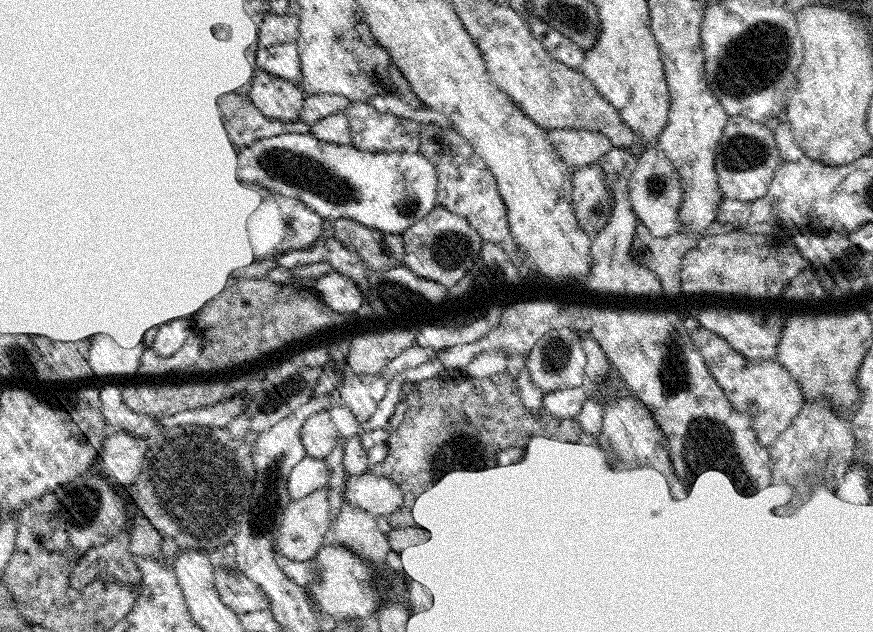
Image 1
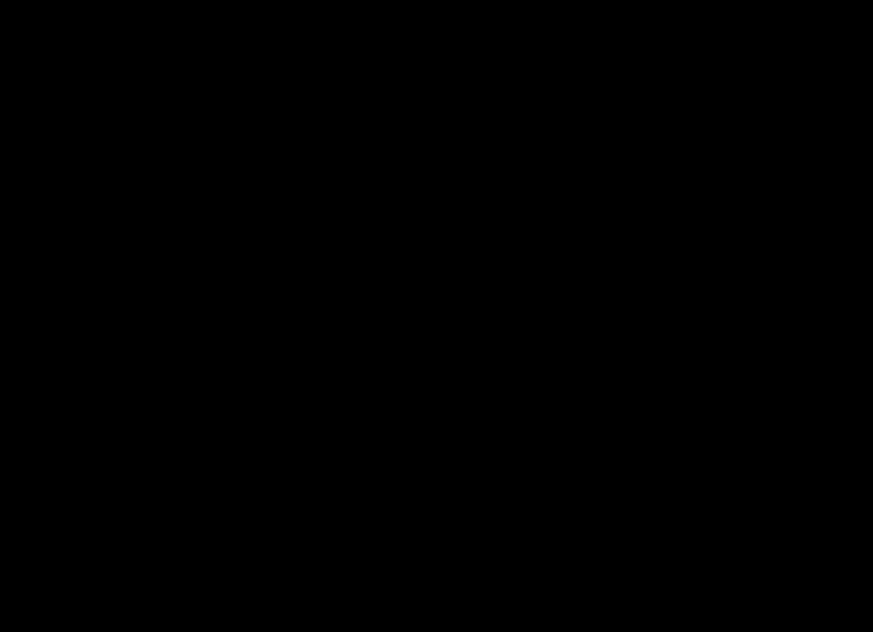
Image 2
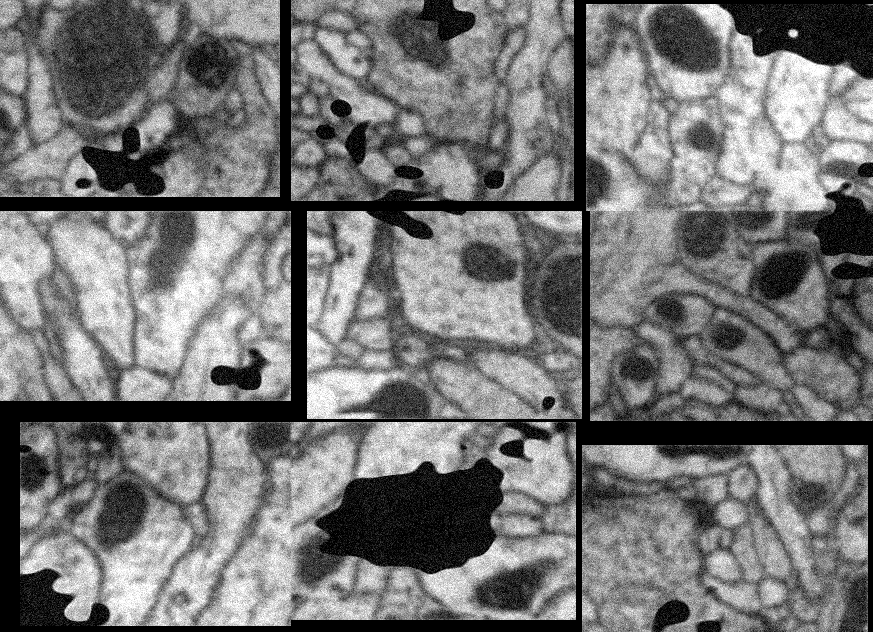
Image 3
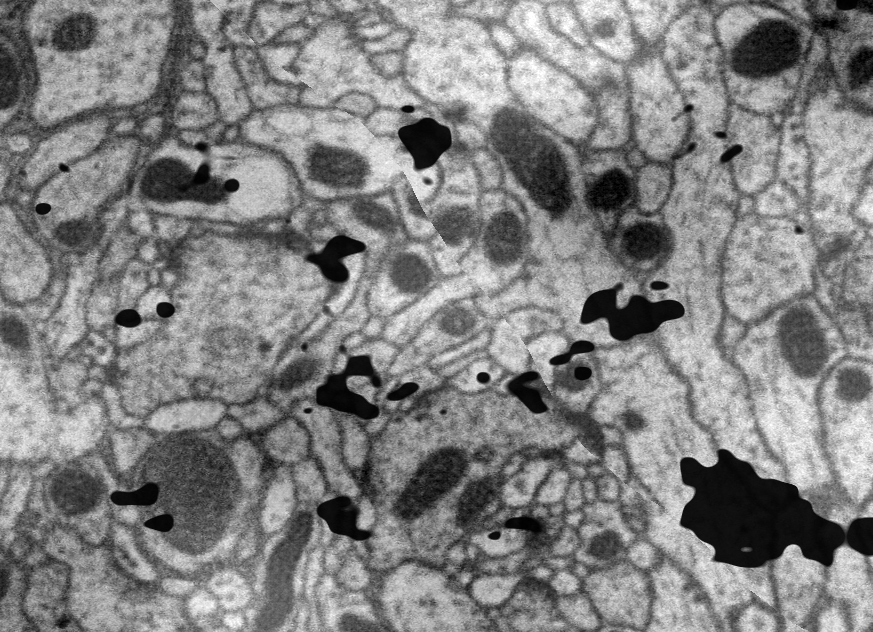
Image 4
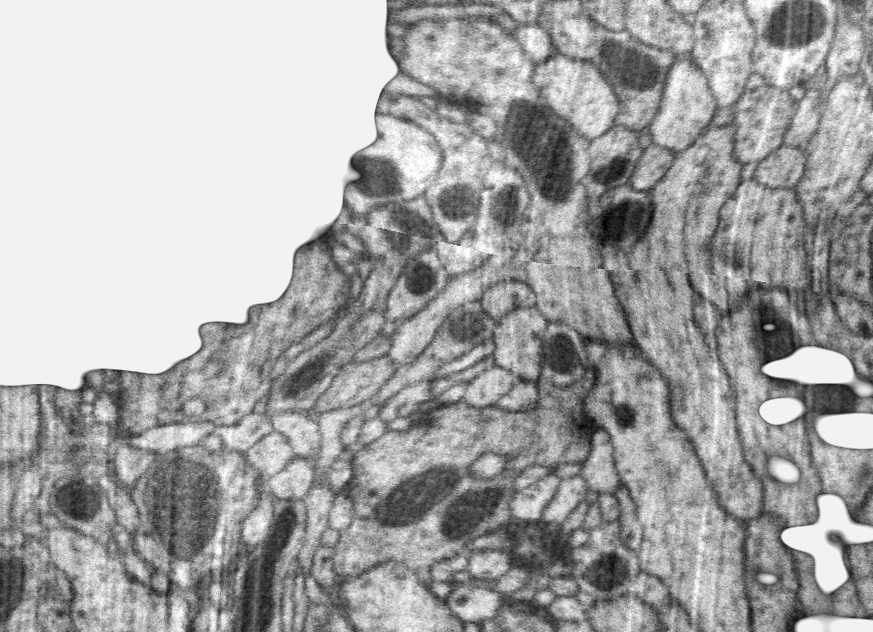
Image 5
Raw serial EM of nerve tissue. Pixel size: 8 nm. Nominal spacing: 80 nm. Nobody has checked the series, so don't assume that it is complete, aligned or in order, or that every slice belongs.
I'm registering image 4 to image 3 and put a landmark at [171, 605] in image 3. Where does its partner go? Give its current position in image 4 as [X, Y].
[744, 420]

